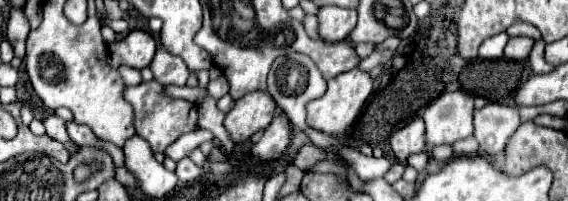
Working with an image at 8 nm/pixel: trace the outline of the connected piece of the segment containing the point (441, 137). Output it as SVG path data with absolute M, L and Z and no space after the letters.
M462 91L444 93L424 111L428 145L452 145L472 135L474 97Z

